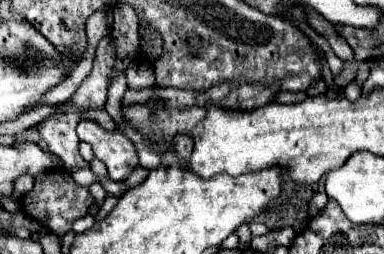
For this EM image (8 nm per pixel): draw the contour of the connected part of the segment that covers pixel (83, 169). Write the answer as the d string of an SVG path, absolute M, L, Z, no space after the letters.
M90 109L90 111L82 111L82 113L58 113L58 115L48 117L48 119L46 119L46 121L42 121L42 123L38 123L38 125L34 125L34 127L26 129L24 139L26 139L26 141L34 141L34 143L46 141L48 149L50 149L54 155L58 155L58 157L62 159L62 163L64 163L64 167L66 167L66 169L76 169L76 177L74 177L74 181L76 181L78 185L90 185L90 183L94 183L94 181L100 181L100 183L102 183L102 187L104 187L108 193L112 193L112 195L122 195L122 193L126 191L122 185L118 185L118 183L116 183L116 181L112 181L110 177L96 177L96 175L90 171L90 165L80 157L80 153L78 153L76 125L78 125L78 121L80 121L82 117L96 119L98 123L102 123L102 125L106 125L106 127L116 127L116 123L112 121L112 117L110 117L106 111L92 111L92 109Z

